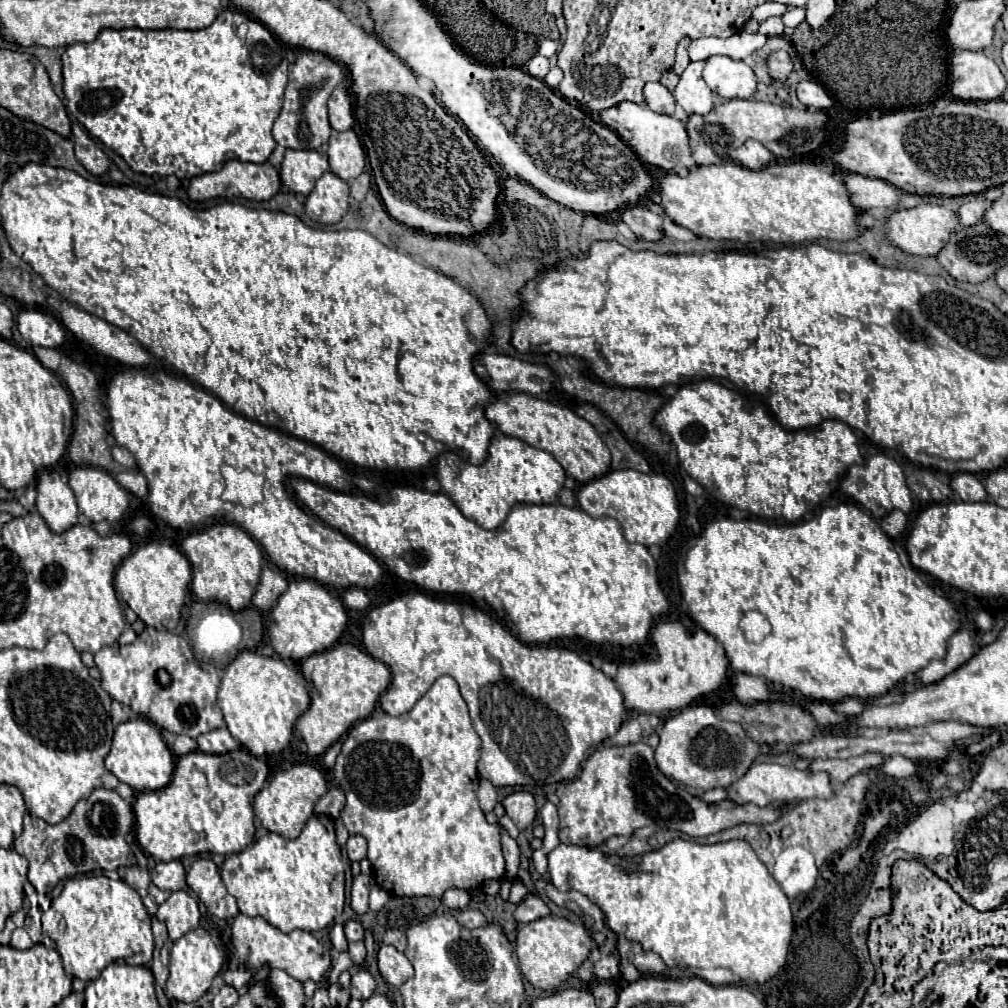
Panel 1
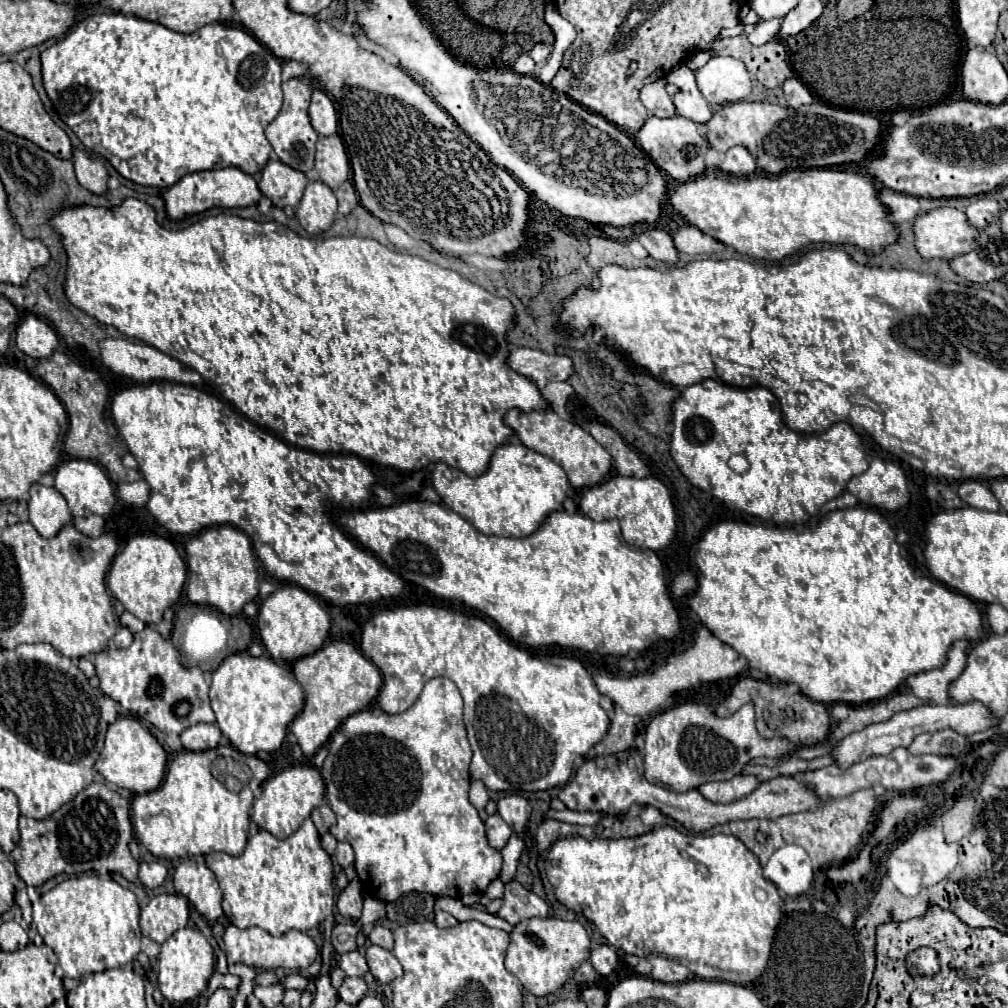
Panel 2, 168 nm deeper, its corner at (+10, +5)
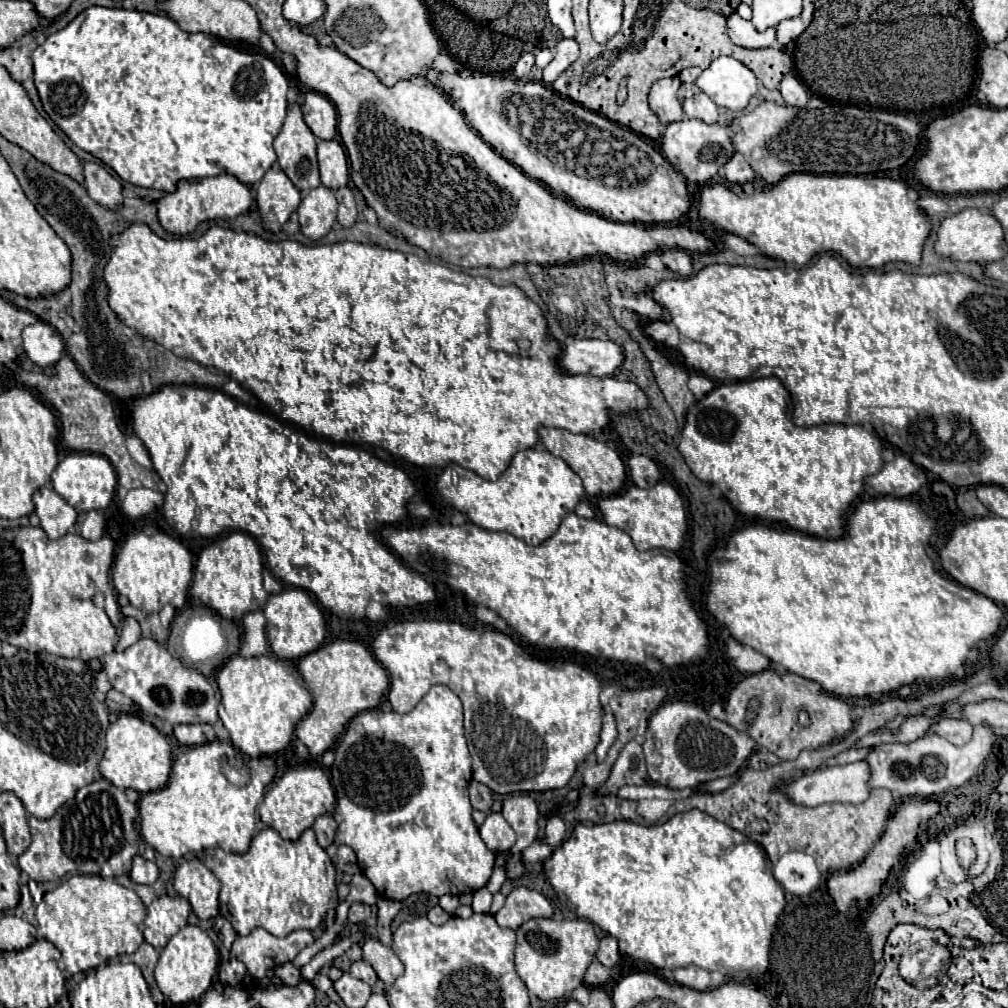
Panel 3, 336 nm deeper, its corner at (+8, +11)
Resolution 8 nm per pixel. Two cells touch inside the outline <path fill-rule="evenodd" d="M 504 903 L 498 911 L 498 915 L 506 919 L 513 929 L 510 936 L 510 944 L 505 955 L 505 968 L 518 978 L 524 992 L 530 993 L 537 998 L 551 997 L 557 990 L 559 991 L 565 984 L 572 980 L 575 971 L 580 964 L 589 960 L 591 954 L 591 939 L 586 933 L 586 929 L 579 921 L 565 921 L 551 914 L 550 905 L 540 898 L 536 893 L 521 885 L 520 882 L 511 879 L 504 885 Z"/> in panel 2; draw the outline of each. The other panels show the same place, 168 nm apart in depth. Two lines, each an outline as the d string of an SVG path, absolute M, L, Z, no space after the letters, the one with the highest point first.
M511 879L504 885L504 903L498 915L512 926L531 917L546 917L551 914L550 905L536 893Z
M550 914L549 916L531 917L524 919L513 926L510 936L510 944L505 955L505 968L518 978L524 992L530 993L537 998L551 997L557 990L559 991L565 984L572 980L575 971L580 967L580 964L589 960L591 954L591 939L586 933L586 929L579 921L565 921Z

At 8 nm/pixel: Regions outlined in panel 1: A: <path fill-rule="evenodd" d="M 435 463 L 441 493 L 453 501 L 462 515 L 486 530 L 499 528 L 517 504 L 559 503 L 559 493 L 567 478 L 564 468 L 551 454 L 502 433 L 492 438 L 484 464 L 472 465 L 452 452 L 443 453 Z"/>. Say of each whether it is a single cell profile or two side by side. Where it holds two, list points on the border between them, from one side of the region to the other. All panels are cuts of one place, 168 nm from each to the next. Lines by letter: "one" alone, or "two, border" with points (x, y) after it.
A: one

